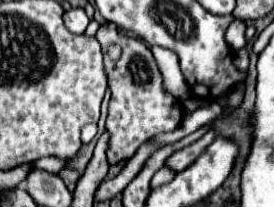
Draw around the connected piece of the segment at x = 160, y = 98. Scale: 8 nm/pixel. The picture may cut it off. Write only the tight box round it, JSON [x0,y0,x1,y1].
[97,22,183,164]

